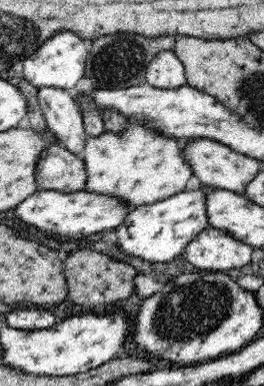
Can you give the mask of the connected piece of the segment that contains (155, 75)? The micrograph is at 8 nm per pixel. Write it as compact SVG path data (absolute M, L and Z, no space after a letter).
M173 51L159 53L146 67L146 83L161 89L177 89L186 84L186 75L181 61Z

